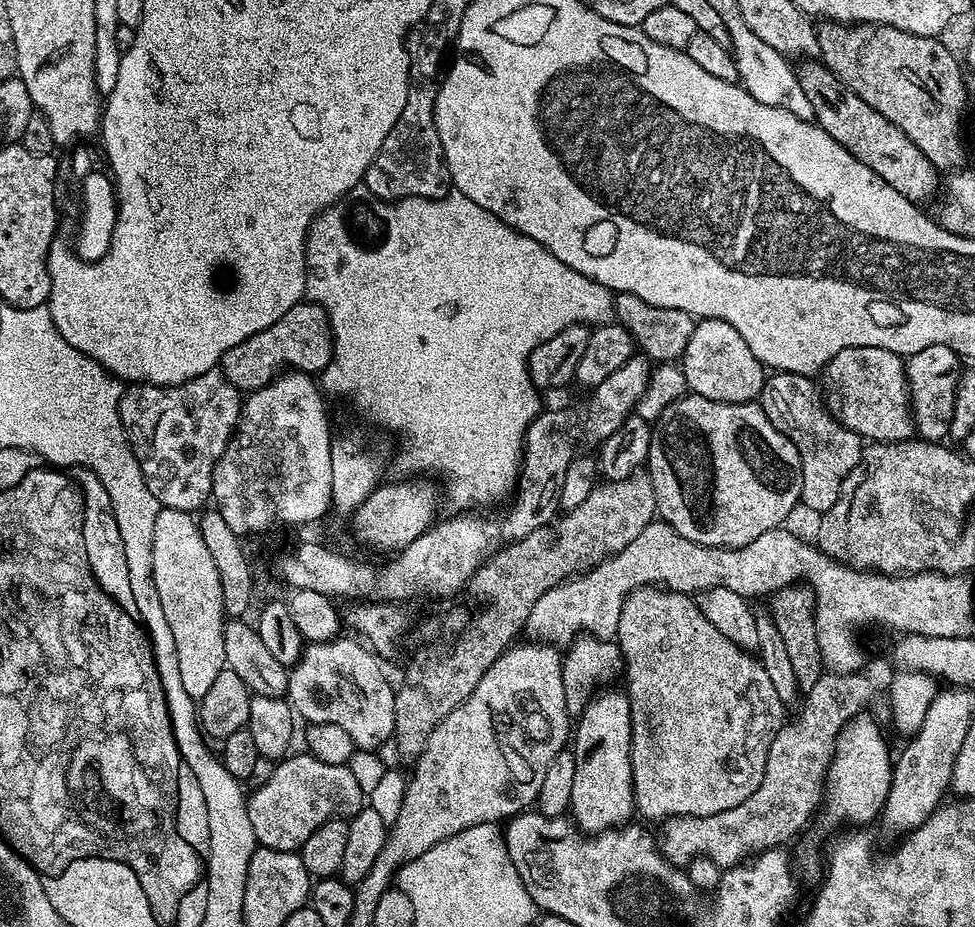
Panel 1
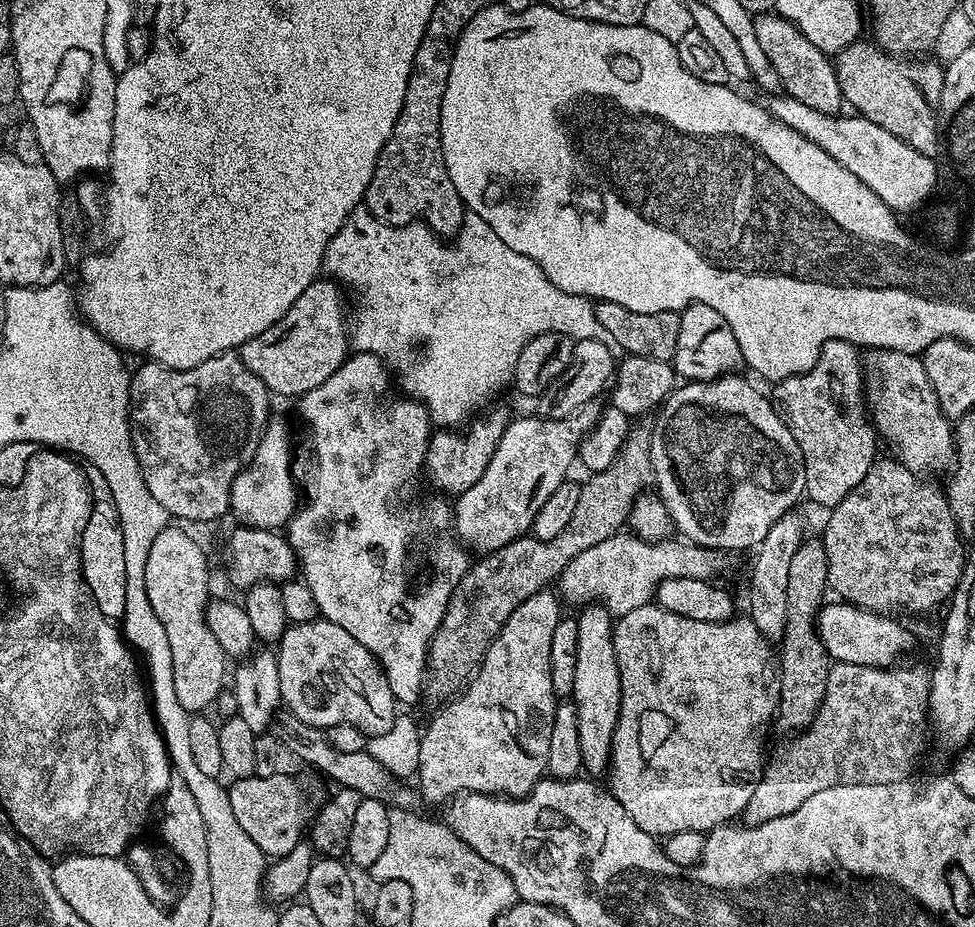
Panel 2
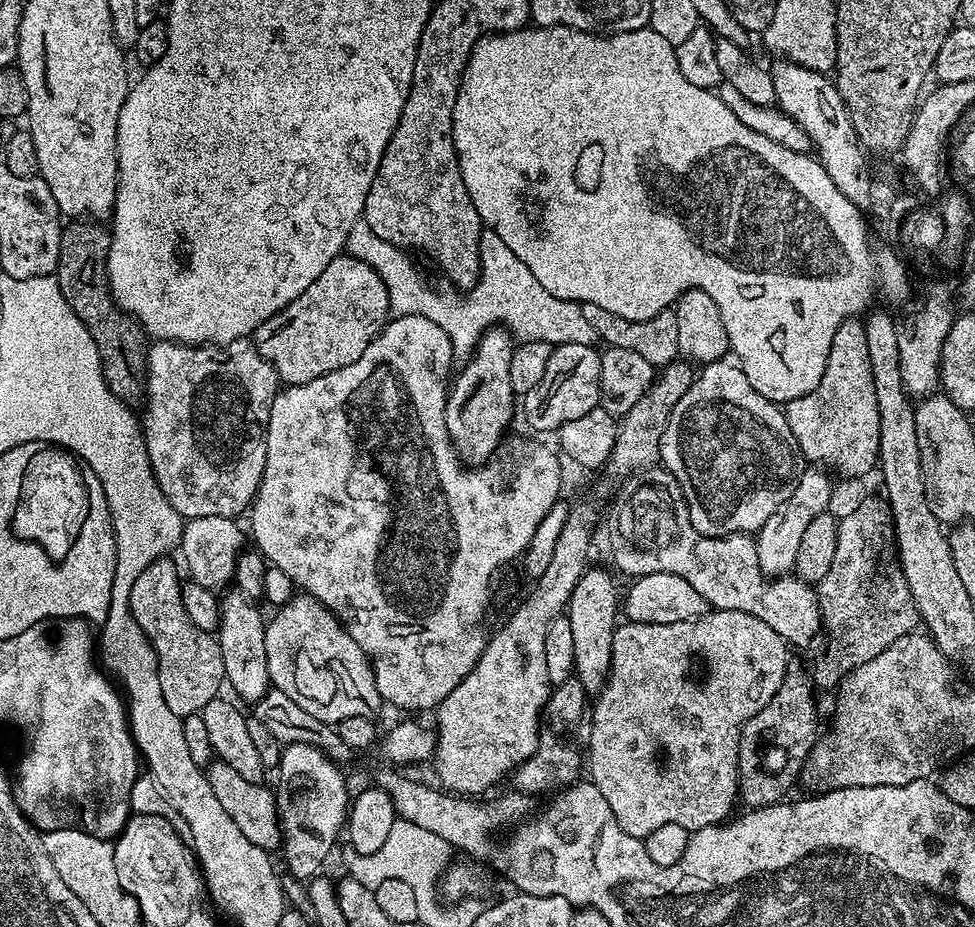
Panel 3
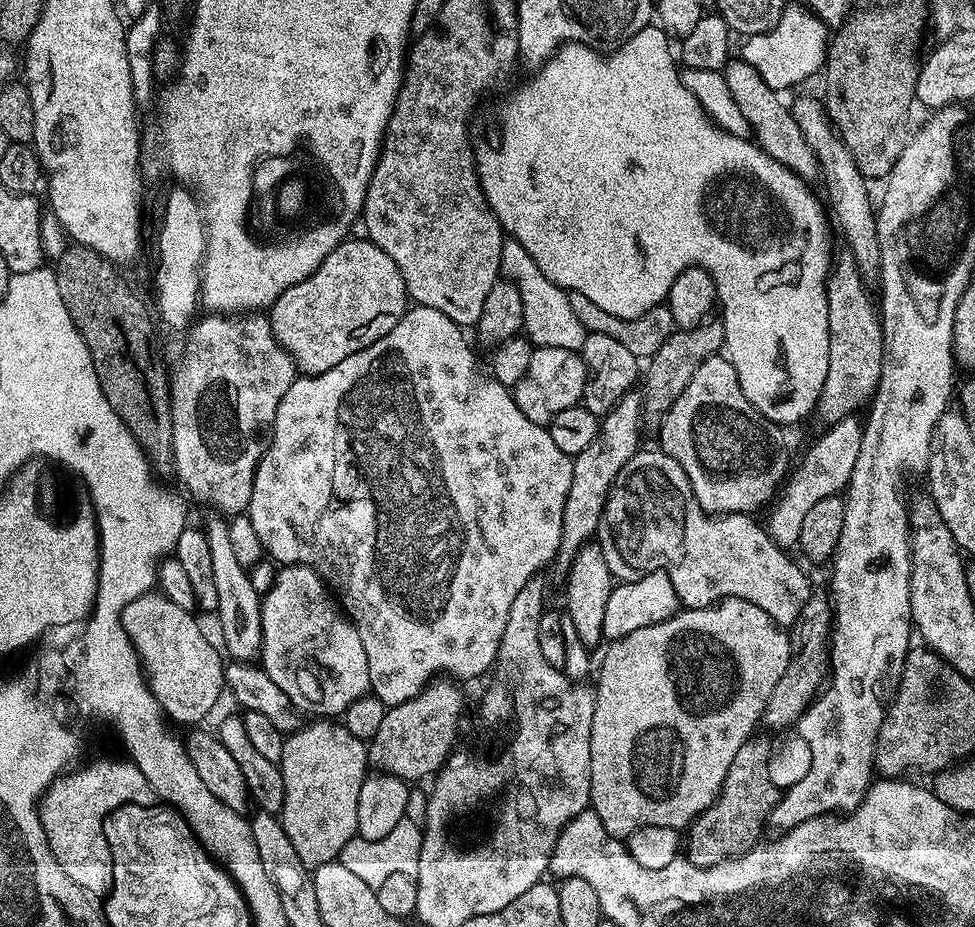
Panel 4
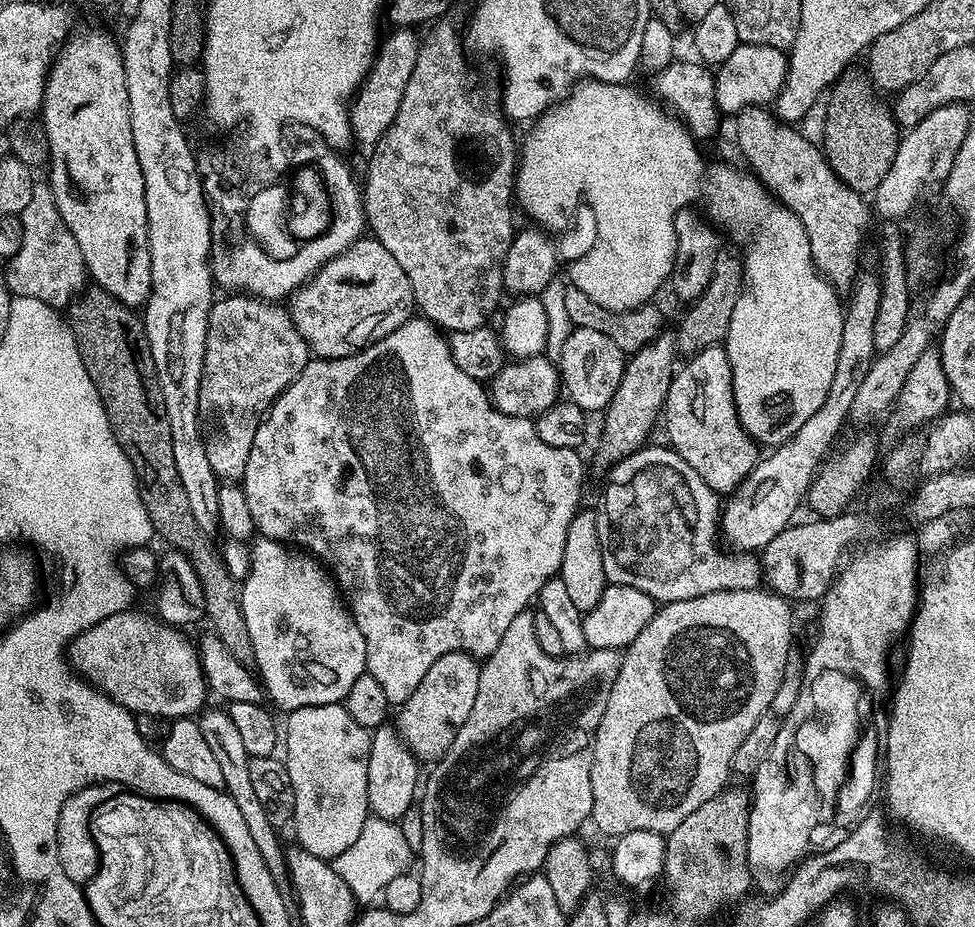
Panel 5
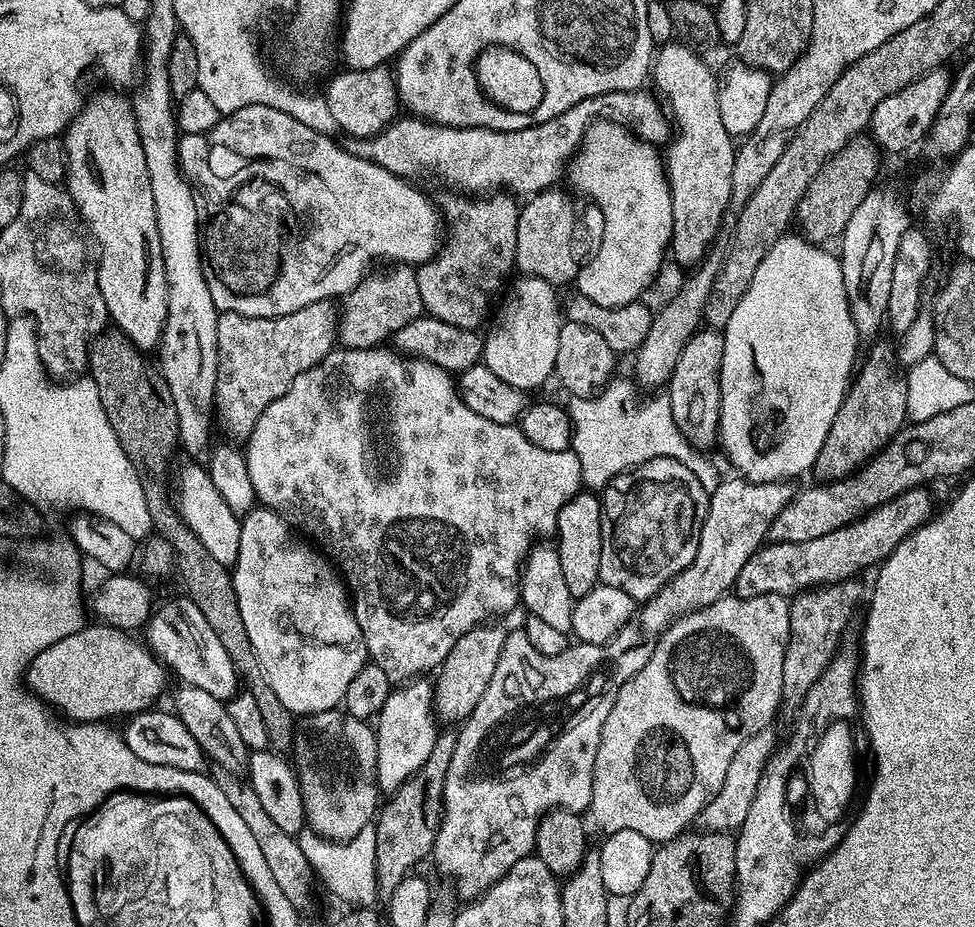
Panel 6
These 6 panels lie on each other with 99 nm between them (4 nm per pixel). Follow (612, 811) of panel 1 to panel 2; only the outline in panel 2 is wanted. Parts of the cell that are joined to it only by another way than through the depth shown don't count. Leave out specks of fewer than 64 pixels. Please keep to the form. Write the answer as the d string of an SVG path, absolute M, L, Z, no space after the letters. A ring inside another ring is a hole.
M594 603L583 609L576 620L576 665L570 702L578 714L578 741L583 771L607 773L612 758L612 739L620 717L620 675L614 654L614 617Z

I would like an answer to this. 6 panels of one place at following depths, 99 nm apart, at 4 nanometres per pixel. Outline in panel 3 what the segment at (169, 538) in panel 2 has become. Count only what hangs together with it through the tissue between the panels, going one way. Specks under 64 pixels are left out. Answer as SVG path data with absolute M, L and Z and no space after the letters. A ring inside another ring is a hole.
M161 558L146 566L130 590L130 608L156 652L156 673L166 706L170 706L176 716L189 718L195 712L196 715L203 713L206 705L221 695L220 687L225 687L226 677L219 639L213 633L194 626L186 614L178 564L177 568L172 558Z

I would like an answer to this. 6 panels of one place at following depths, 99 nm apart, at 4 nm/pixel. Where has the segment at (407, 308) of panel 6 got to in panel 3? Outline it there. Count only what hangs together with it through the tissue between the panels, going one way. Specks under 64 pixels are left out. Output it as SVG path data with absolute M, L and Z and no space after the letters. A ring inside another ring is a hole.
M341 254L294 302L256 328L254 343L258 354L274 366L281 385L305 384L358 362L362 350L370 346L389 319L388 291L382 278L366 262Z

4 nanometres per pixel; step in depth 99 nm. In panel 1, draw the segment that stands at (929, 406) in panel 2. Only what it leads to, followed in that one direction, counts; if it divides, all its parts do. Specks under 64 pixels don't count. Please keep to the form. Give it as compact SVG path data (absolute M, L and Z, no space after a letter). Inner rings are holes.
M854 346L842 350L822 369L824 388L828 391L828 411L868 442L899 444L913 439L908 375L904 373L904 365L901 356L890 350L878 350L878 346Z

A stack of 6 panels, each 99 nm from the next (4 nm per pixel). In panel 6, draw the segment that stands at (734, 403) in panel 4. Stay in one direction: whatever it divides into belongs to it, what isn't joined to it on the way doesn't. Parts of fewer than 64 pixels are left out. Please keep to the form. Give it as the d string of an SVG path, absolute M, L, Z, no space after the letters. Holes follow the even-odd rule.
M712 326L701 327L682 346L682 354L678 354L678 366L674 366L674 374L667 380L666 395L670 402L670 410L674 410L674 422L682 430L695 448L708 450L711 444L715 445L720 430L720 367L722 366L722 354L724 353L724 334Z

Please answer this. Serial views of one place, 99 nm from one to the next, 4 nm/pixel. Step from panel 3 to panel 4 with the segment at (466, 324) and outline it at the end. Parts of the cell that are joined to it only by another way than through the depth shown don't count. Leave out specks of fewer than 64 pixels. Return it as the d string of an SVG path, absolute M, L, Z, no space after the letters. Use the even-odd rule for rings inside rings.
M505 239L500 262L502 272L507 279L513 281L520 292L522 298L522 314L524 315L523 331L528 340L533 345L542 348L570 348L579 350L584 344L585 331L582 322L574 315L574 310L570 310L568 292L559 288L526 254L526 246L522 246L517 240Z

